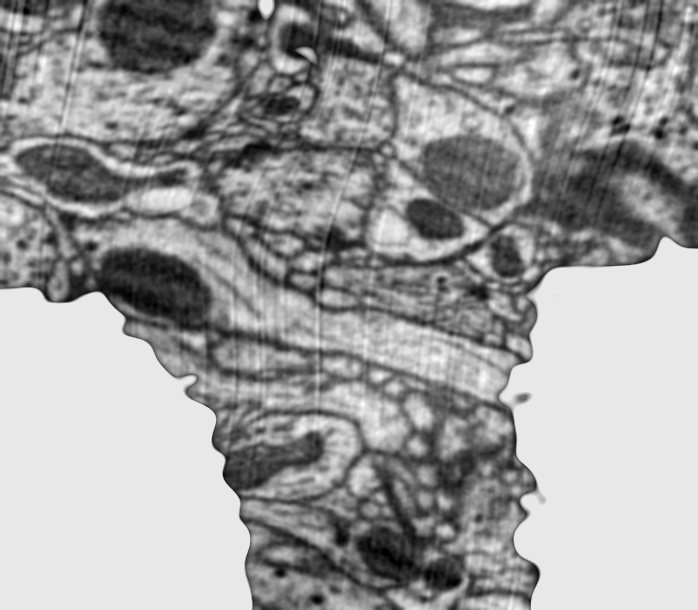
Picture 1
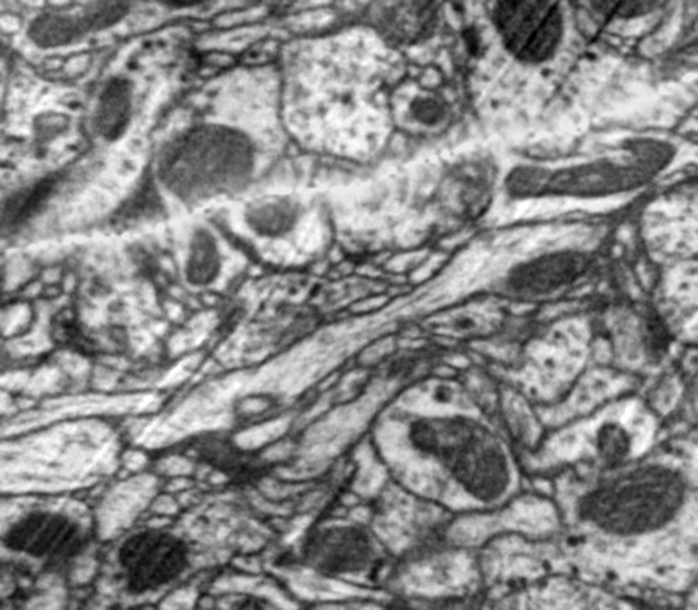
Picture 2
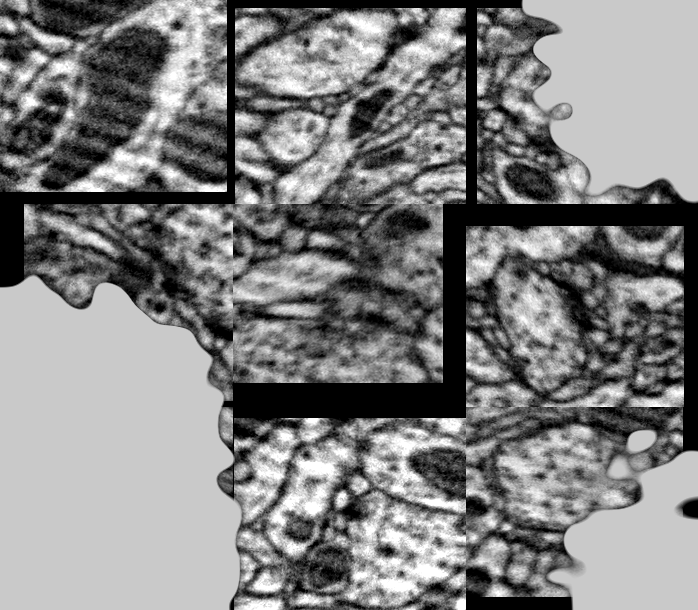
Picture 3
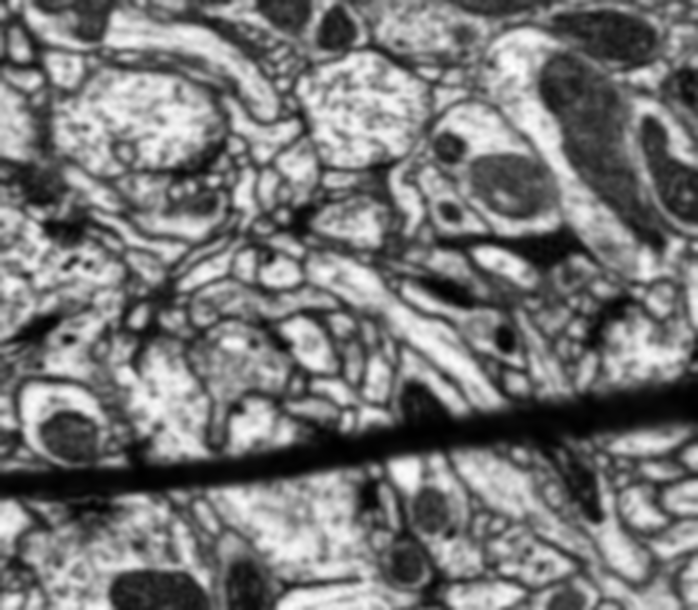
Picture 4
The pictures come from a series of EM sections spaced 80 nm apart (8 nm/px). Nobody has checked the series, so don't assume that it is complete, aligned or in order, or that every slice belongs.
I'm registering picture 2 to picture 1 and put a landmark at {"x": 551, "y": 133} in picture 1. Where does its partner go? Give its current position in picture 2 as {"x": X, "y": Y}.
{"x": 135, "y": 129}

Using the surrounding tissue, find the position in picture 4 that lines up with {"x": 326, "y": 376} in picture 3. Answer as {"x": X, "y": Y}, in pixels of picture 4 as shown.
{"x": 90, "y": 548}

